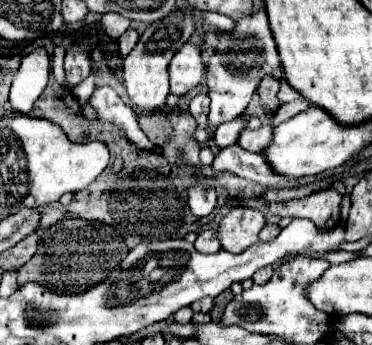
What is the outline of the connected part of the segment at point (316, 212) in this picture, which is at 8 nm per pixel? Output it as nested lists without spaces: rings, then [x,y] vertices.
[[[330,188],[328,192],[316,192],[316,196],[306,196],[304,200],[276,202],[270,206],[270,212],[276,216],[308,218],[318,230],[330,230],[340,222],[340,194]]]

